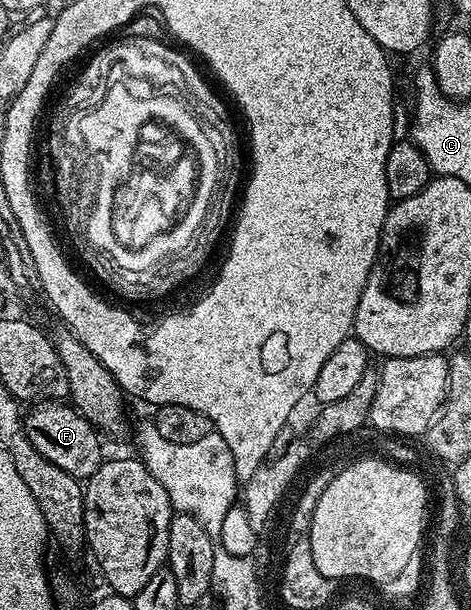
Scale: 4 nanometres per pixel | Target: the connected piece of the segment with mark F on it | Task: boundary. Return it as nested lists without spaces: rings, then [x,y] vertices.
[[[45,399],[32,407],[35,408],[31,412],[26,412],[23,428],[41,457],[49,457],[57,469],[65,469],[65,473],[80,481],[85,481],[105,462],[100,432],[70,402]]]

